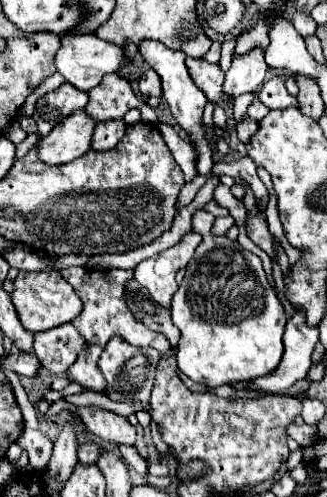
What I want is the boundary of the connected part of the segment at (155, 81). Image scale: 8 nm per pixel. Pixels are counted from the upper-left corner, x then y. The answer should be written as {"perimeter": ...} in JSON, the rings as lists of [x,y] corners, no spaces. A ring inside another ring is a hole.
{"perimeter":[[[147,70],[143,72],[143,76],[139,78],[139,90],[145,96],[163,96],[163,88],[161,88],[161,78],[159,74],[155,74],[155,70]]]}

